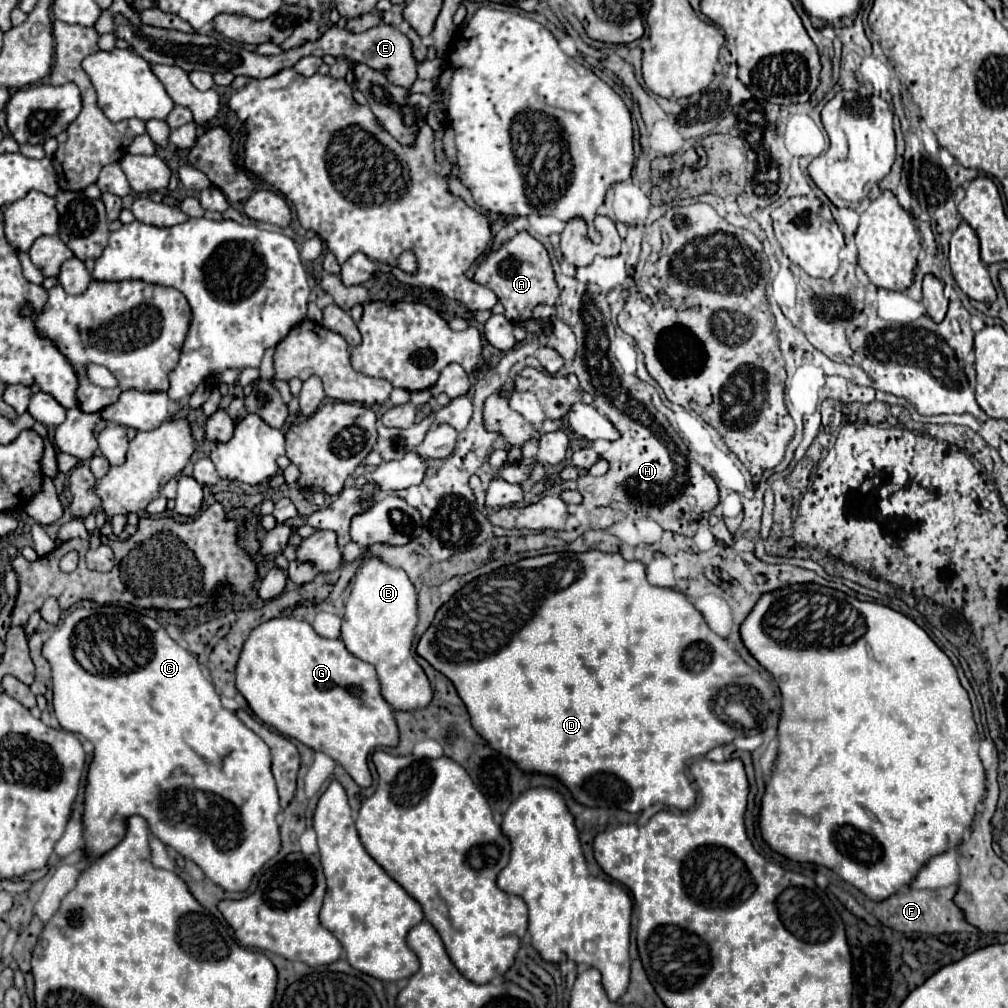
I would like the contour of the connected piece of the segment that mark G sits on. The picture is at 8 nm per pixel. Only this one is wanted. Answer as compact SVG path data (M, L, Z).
M273 618L259 624L243 644L241 658L237 662L237 690L249 702L253 714L267 726L277 728L313 750L321 750L339 762L349 776L363 788L371 786L371 774L367 766L367 756L373 748L399 744L397 722L393 718L393 708L385 702L379 692L377 672L369 662L353 656L343 640L329 640L319 636L311 624L299 622L295 618Z

